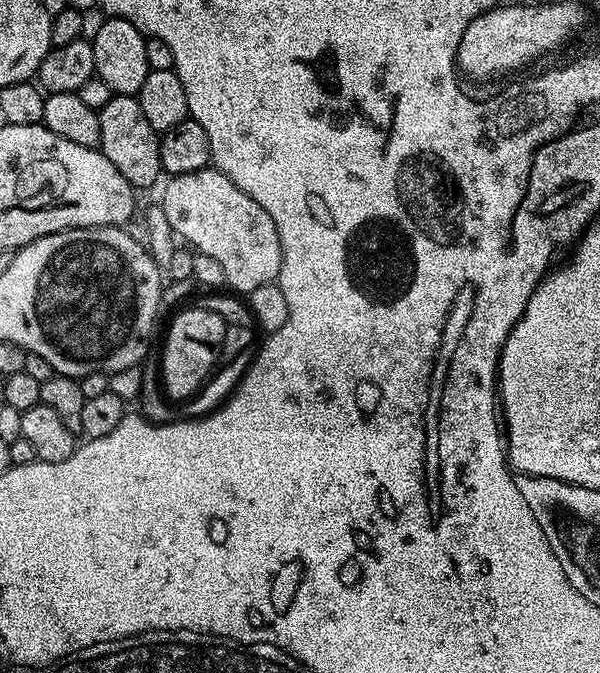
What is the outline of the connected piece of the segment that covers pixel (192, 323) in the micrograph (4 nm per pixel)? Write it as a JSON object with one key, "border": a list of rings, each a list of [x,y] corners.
{"border":[[[199,306],[180,312],[168,324],[164,352],[160,357],[160,379],[169,401],[184,400],[200,388],[212,367],[217,367],[217,352],[225,335],[225,322],[216,313]]]}

